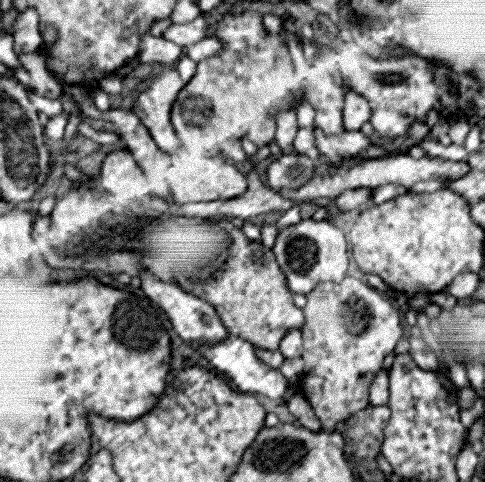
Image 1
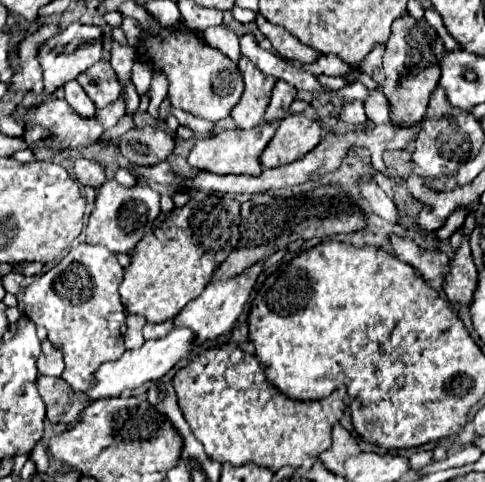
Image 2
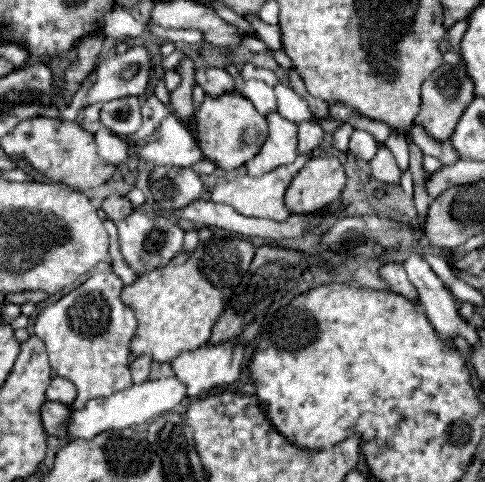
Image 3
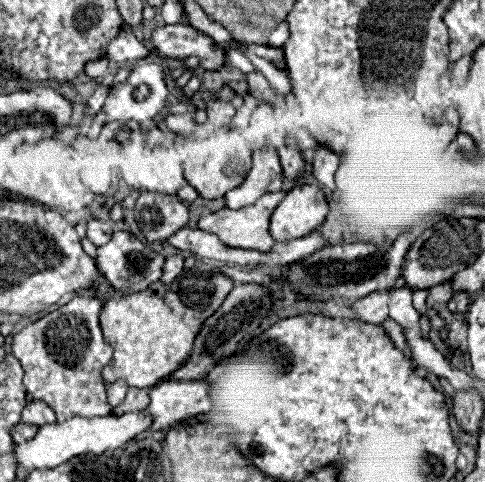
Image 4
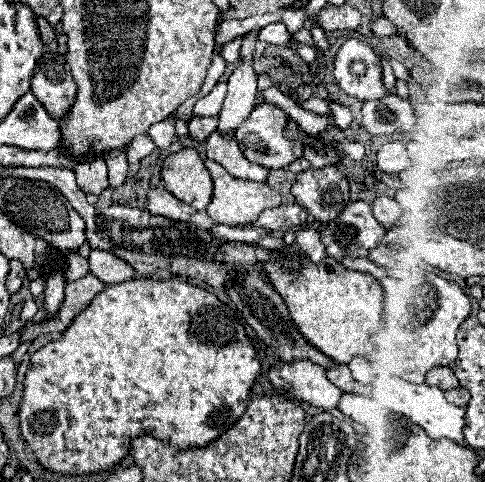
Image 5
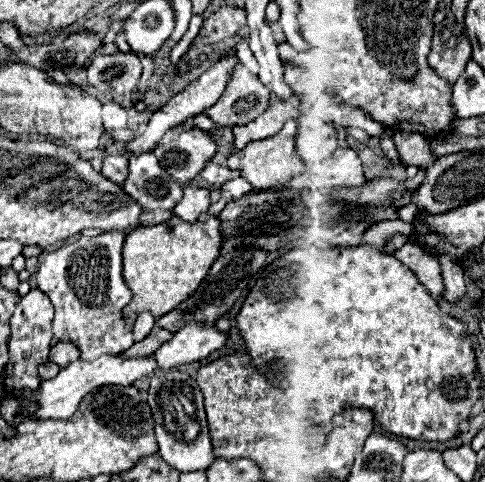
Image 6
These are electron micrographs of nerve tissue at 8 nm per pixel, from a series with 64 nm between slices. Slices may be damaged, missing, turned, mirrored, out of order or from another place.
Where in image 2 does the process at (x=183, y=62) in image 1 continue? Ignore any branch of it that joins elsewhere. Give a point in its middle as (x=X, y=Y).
(x=218, y=37)

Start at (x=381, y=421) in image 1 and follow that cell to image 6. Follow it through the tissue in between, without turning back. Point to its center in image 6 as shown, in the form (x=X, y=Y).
(x=47, y=370)

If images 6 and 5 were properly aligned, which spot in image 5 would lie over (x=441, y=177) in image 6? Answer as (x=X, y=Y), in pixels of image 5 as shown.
(x=61, y=206)

